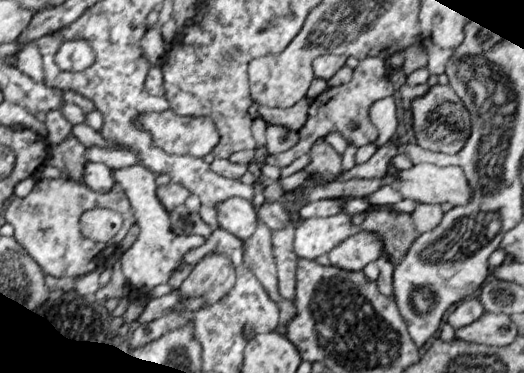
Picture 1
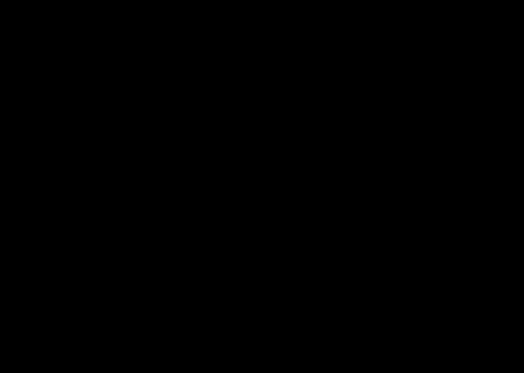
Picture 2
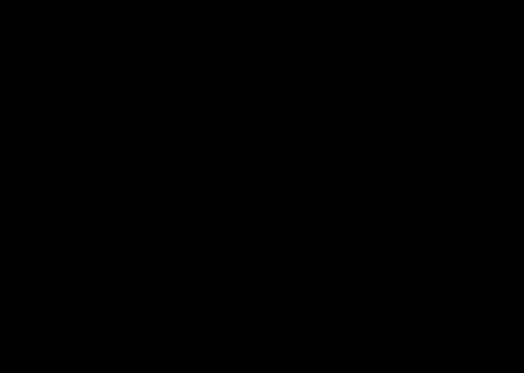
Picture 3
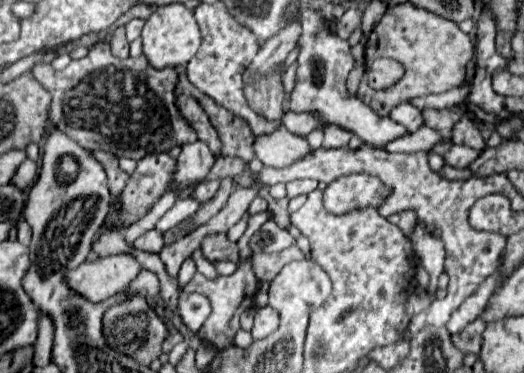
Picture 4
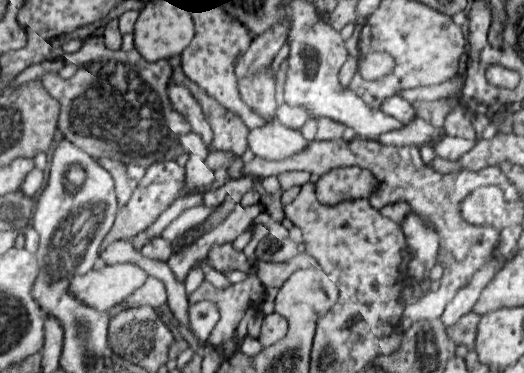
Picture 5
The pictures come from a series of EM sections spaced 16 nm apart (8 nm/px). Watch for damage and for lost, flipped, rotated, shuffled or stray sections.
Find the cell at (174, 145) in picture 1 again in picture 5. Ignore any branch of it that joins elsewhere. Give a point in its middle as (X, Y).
(339, 184)

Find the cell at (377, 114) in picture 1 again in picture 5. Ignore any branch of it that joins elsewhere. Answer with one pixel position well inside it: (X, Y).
(204, 316)

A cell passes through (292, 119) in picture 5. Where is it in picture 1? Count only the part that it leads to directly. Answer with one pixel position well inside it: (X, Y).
(186, 221)

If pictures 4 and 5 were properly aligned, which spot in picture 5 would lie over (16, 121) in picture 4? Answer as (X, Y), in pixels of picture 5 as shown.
(23, 129)

